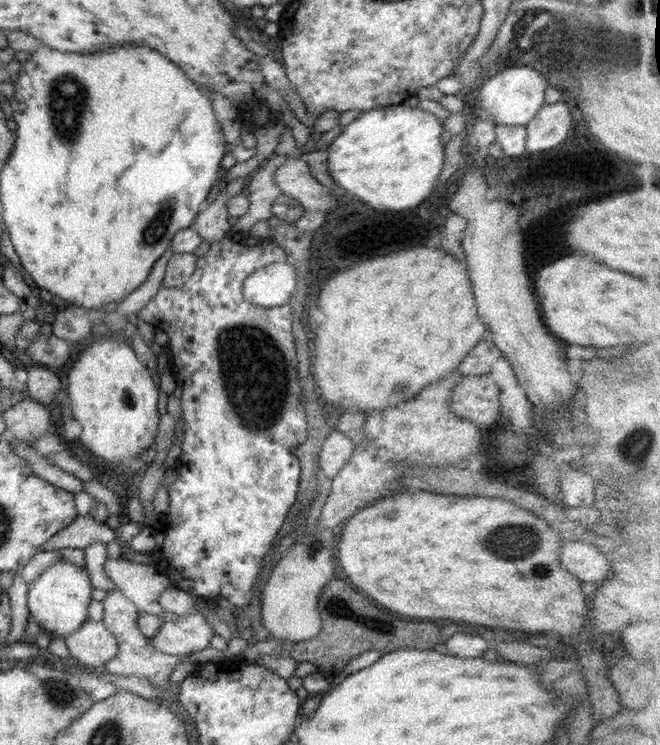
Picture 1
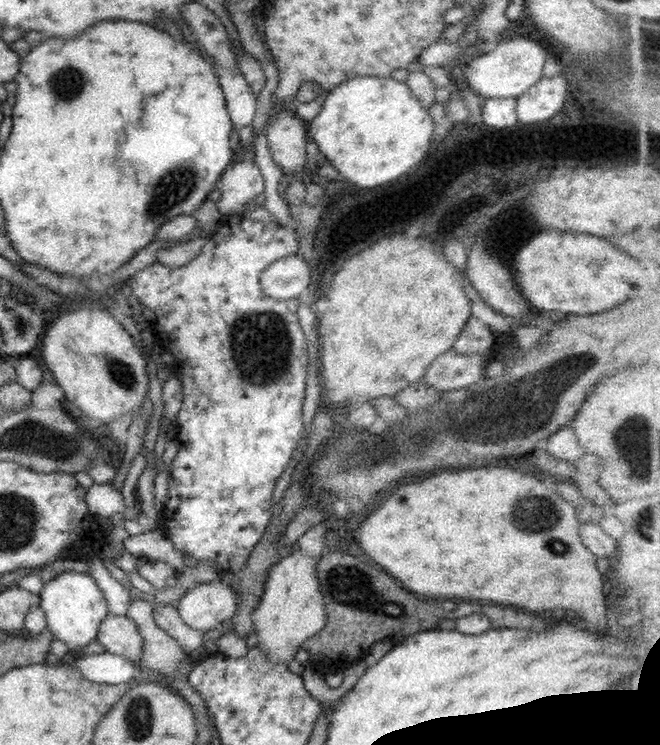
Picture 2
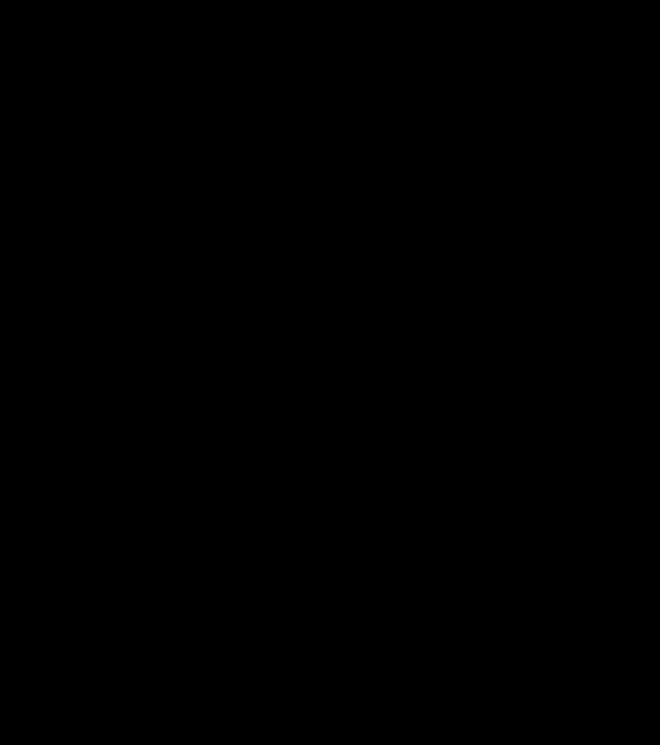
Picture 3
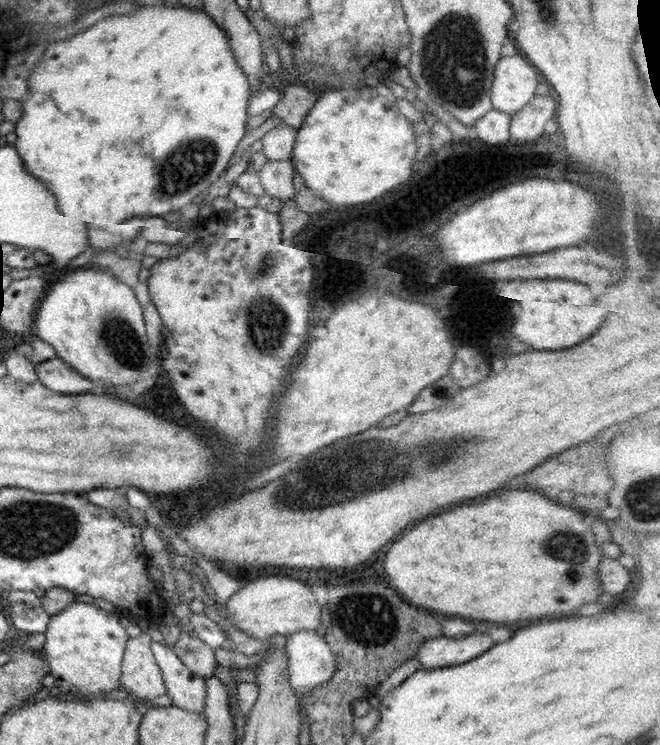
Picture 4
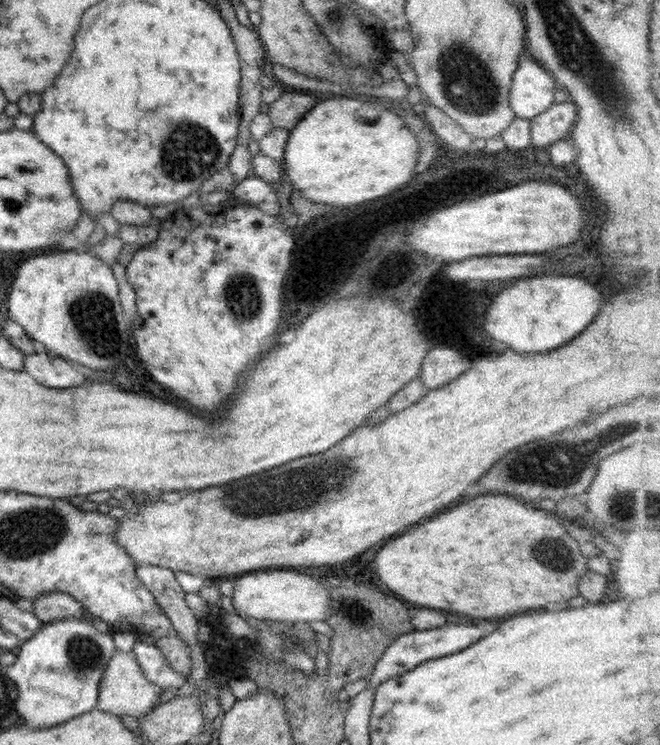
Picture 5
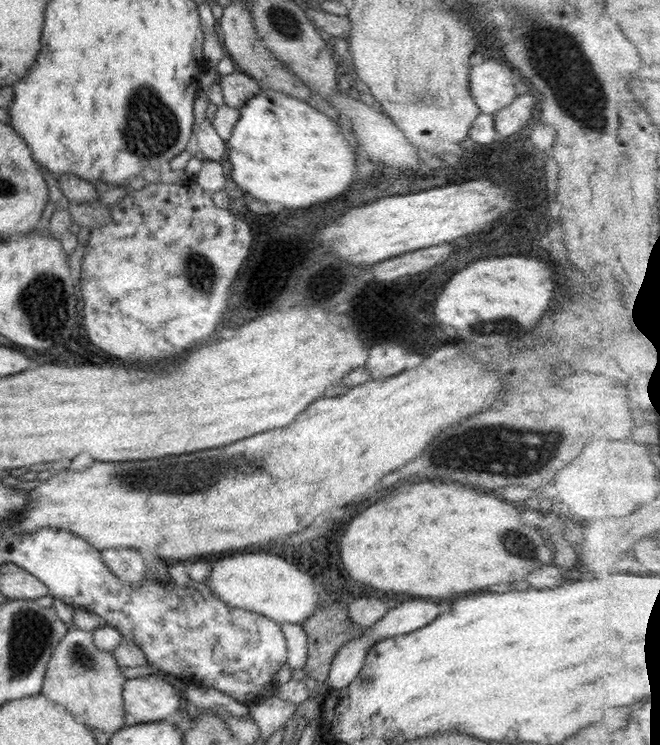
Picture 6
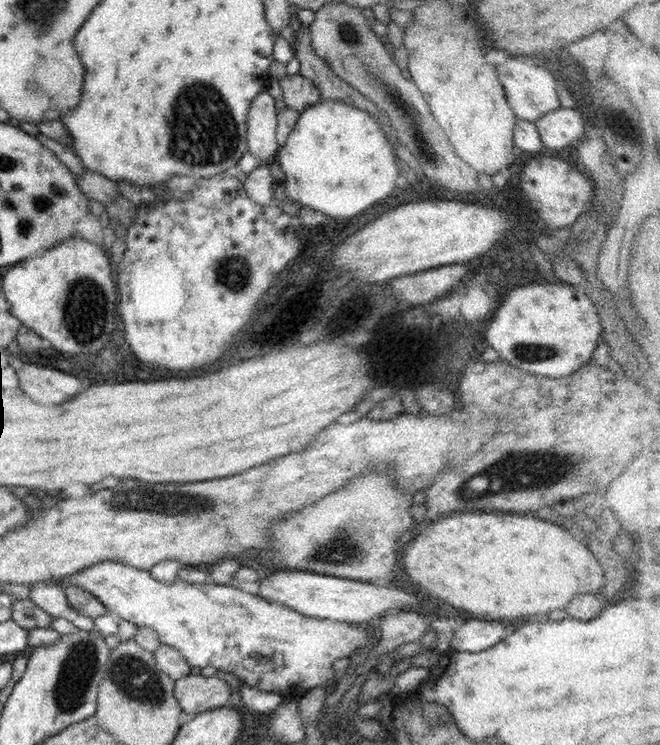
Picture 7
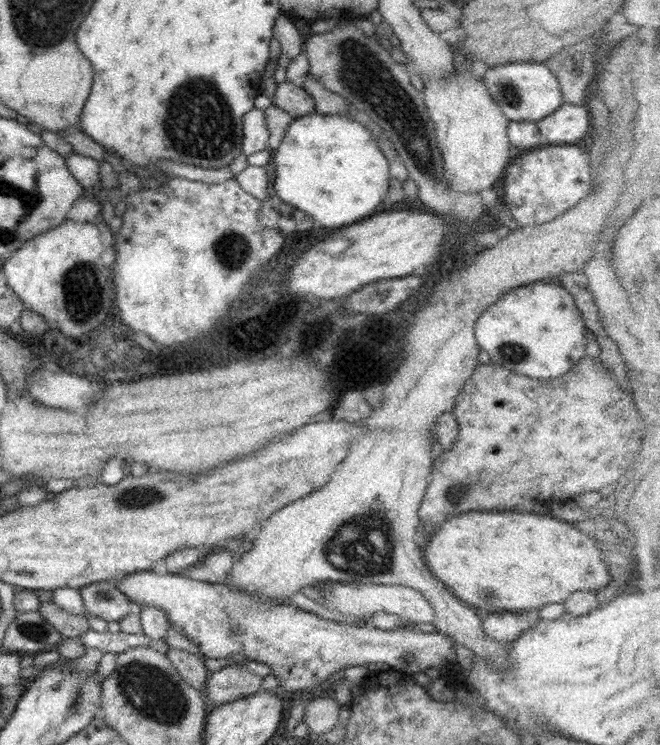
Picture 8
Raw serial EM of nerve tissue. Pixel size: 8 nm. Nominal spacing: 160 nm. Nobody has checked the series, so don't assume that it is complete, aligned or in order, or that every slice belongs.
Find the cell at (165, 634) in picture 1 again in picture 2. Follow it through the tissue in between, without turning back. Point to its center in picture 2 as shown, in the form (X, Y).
(203, 608)

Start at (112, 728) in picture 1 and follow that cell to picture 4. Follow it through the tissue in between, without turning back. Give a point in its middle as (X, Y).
(170, 737)

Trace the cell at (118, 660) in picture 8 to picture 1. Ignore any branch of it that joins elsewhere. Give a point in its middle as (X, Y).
(90, 646)

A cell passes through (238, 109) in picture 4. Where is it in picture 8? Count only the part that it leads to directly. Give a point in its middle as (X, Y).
(178, 41)

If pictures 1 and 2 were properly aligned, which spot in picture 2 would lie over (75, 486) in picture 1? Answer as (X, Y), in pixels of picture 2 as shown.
(77, 477)

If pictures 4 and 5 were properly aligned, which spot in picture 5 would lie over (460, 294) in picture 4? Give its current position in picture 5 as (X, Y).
(452, 280)

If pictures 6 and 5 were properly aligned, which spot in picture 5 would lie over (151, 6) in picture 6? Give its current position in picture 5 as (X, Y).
(188, 24)

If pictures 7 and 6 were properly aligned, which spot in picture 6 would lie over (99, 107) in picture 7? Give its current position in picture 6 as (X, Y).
(59, 84)

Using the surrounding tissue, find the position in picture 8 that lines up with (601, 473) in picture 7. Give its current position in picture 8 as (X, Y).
(602, 474)

